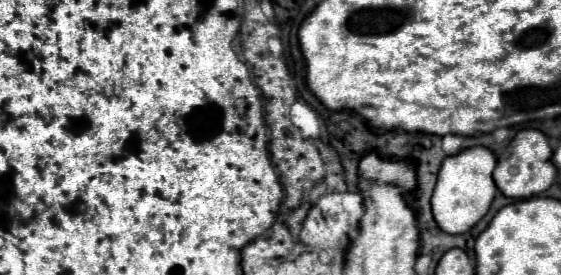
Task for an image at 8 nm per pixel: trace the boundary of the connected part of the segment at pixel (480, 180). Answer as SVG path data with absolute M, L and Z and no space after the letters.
M484 146L466 148L442 160L442 166L438 170L438 180L434 186L434 194L430 198L432 216L436 224L442 228L442 232L464 234L488 212L492 198L496 194L496 186L492 180L494 166L496 166L496 156Z

